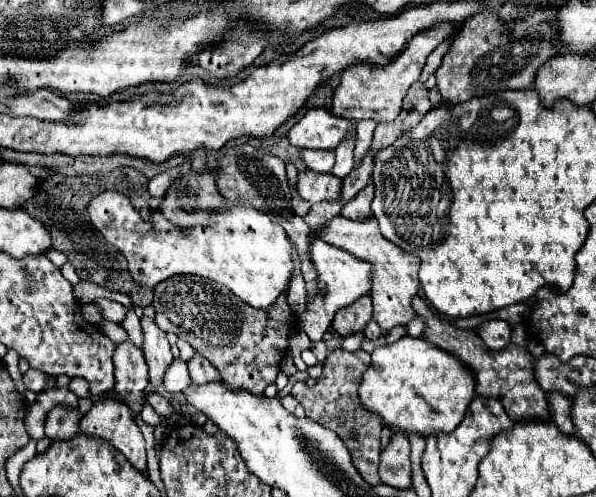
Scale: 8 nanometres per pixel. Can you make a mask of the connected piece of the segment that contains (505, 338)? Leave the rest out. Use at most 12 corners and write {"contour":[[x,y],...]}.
{"contour":[[503,320],[481,324],[479,336],[489,350],[511,344],[511,326]]}

